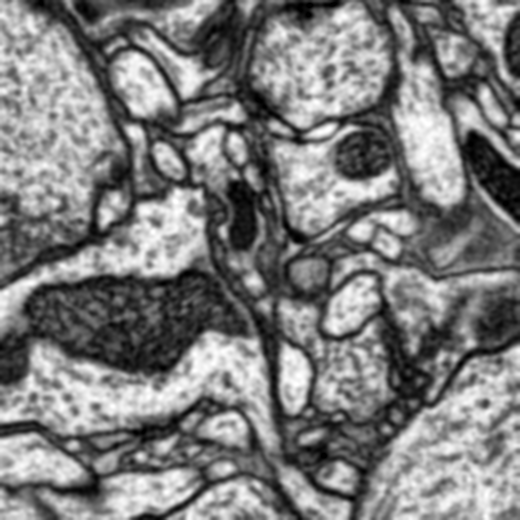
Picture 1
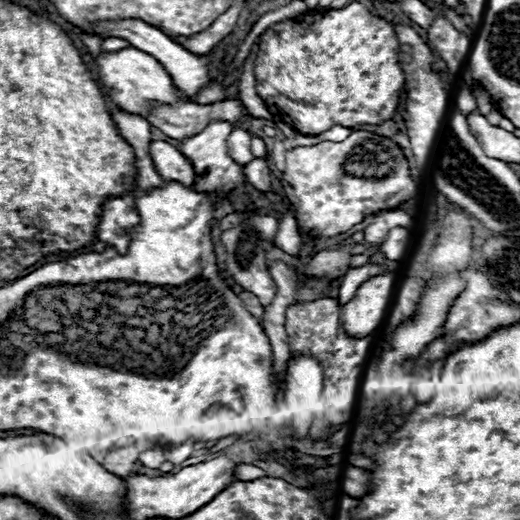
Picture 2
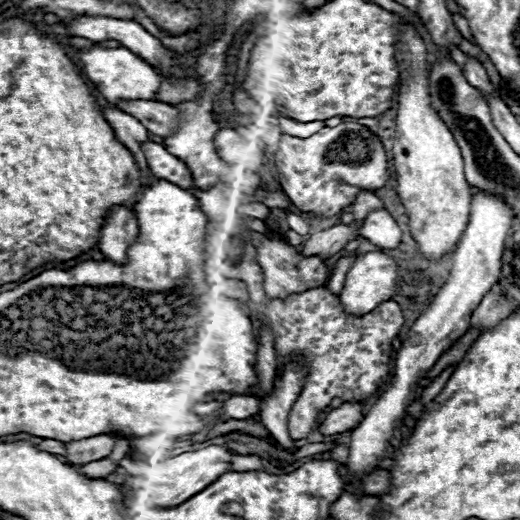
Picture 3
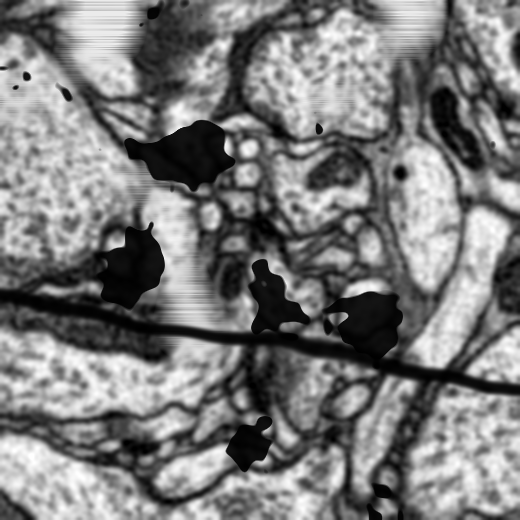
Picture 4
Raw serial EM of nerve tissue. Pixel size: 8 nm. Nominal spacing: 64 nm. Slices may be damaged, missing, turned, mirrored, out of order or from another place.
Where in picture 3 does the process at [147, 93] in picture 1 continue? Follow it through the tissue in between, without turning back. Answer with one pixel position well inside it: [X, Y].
[117, 74]

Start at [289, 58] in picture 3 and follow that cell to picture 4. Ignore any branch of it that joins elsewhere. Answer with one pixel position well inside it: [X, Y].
[341, 75]

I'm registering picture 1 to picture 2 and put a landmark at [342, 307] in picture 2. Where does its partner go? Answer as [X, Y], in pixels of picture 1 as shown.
[329, 302]

